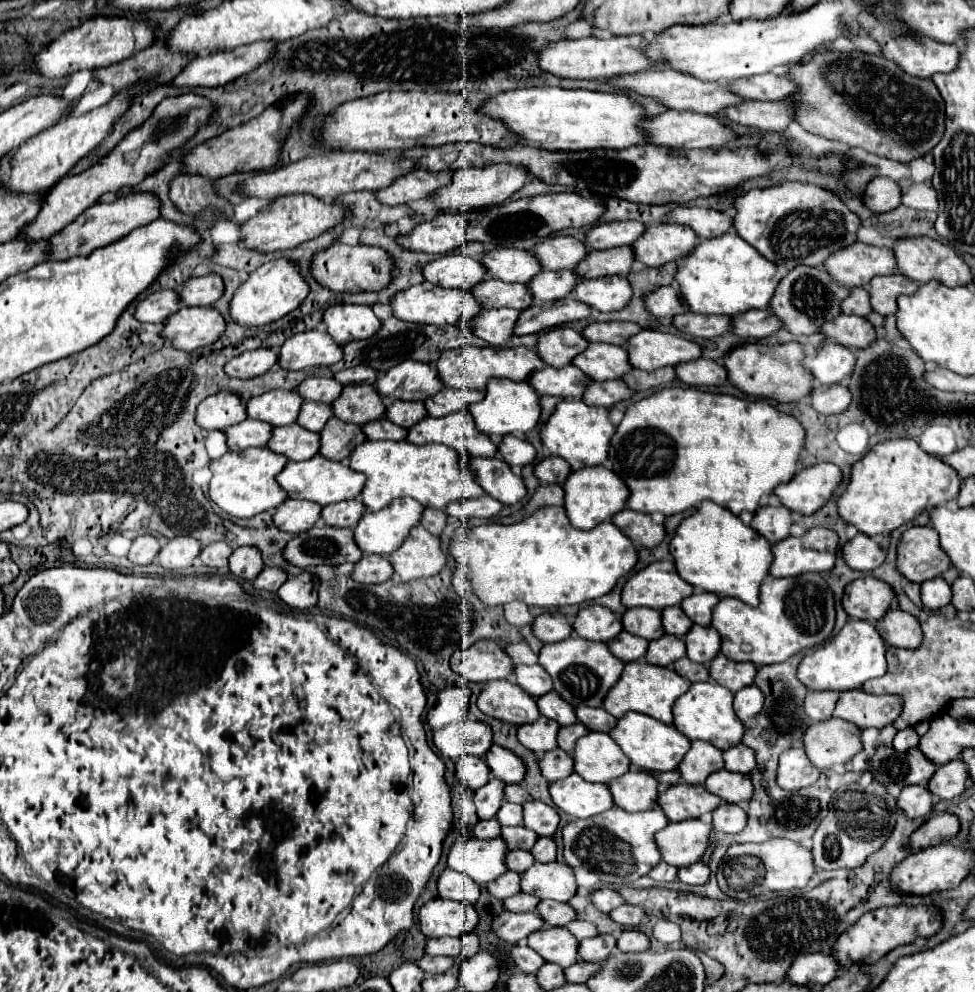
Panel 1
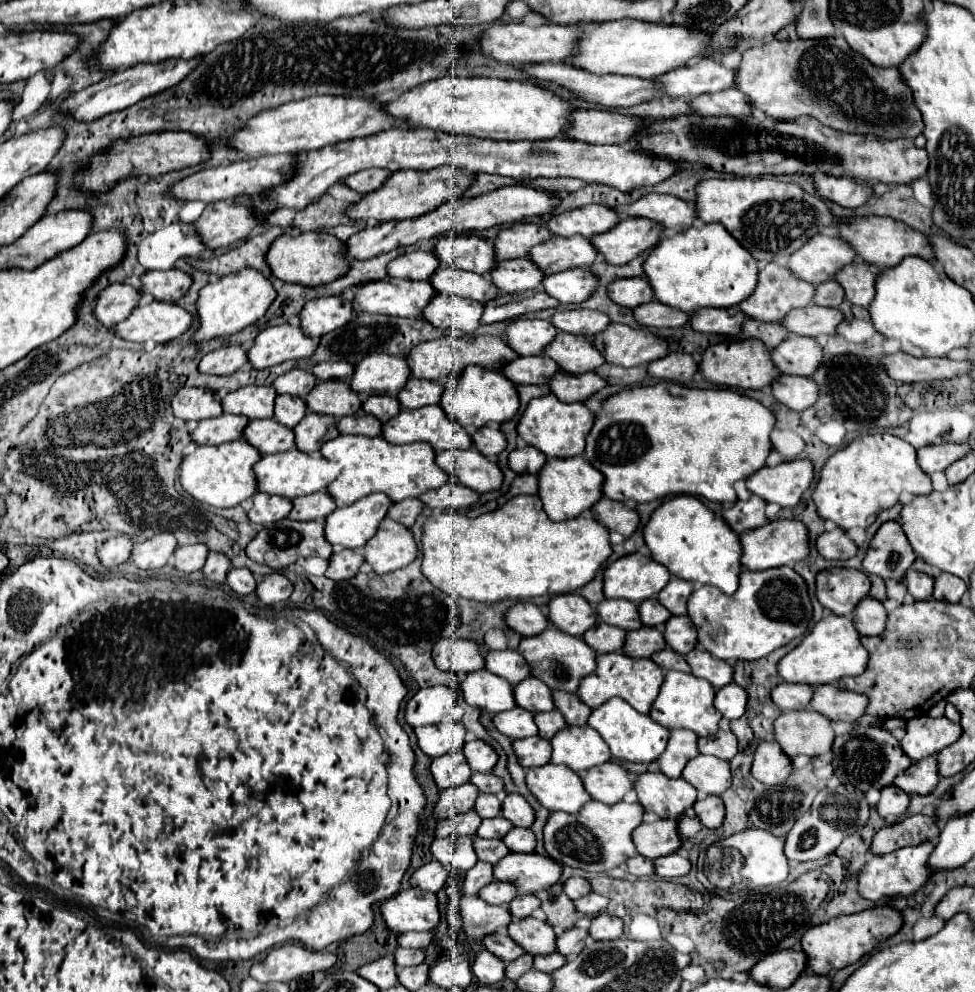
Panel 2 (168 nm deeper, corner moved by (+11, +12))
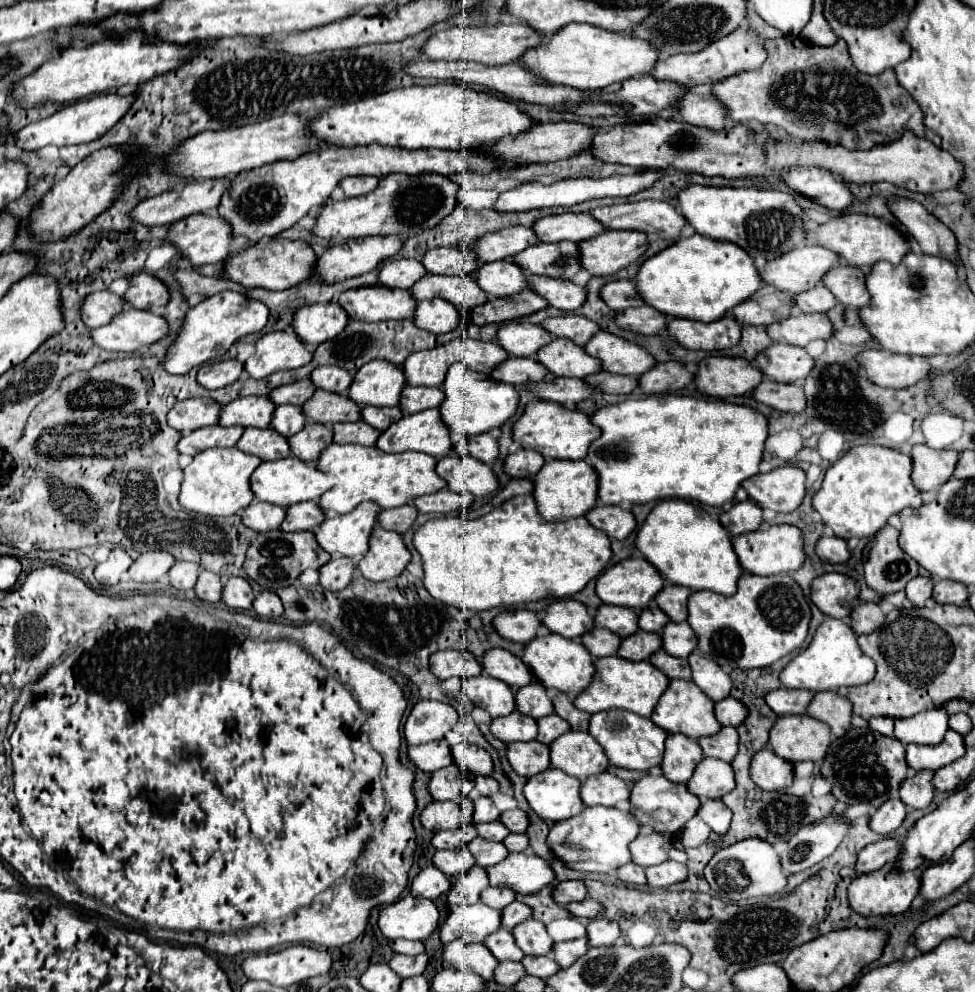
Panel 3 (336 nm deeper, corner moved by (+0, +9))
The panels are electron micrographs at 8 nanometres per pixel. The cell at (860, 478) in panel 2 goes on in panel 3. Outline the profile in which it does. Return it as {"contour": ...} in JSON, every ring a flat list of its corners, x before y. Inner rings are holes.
{"contour":[[876,444,850,448,840,460,836,460,826,470,824,482,812,498,812,508,822,516,822,522,834,530,834,536,844,540,852,536,858,536,858,538,874,536,886,524,888,516,898,514,904,508,918,508,918,506,922,506,922,498,920,498,920,492,914,490,914,484,910,482,910,456,892,448,876,446]]}

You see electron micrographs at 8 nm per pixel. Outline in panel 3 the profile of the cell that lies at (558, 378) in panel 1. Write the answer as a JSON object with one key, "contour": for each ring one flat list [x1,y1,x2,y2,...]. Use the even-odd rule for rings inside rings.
{"contour":[[516,356,506,358,504,362,500,362,500,366,496,366,490,372,490,378,498,382,508,382,514,386,526,384,526,382,538,382,538,380,544,380,546,376,548,376,548,370,536,360,516,358]]}

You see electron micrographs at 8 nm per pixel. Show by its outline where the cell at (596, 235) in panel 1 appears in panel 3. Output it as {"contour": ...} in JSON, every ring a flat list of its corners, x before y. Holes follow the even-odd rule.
{"contour":[[590,214,544,216,532,224,532,230,538,242,582,242,604,232,602,228,598,228,598,222,590,218]]}

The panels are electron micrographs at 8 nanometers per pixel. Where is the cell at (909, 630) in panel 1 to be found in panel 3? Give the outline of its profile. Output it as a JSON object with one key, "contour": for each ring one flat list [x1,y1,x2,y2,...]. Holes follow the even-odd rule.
{"contour":[[860,602,854,606,852,614,850,614,850,628,856,634,870,634,874,632,878,626,882,626,882,618,884,612,880,610,878,604,874,602]]}

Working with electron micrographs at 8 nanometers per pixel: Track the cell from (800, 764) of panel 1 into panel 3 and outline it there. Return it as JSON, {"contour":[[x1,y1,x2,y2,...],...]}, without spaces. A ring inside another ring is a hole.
{"contour":[[762,748,750,762,750,778,762,790,784,790,792,784,792,764,778,758,770,748]]}

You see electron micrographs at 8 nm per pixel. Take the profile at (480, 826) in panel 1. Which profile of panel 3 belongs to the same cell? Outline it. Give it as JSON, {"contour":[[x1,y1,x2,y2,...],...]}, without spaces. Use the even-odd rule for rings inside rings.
{"contour":[[466,824,462,828,456,828,456,830,442,830,442,832,436,832,434,838,432,838,432,846,436,850,444,850,444,848,458,848,458,846,464,846,468,844,470,840,474,840,476,834,474,834,474,824]]}

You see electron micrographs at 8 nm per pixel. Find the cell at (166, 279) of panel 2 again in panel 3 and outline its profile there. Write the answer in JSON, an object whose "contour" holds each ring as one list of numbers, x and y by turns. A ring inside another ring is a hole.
{"contour":[[150,274,130,276,130,286,124,292,126,304,136,310,148,310,152,314,162,314,168,302,166,286]]}

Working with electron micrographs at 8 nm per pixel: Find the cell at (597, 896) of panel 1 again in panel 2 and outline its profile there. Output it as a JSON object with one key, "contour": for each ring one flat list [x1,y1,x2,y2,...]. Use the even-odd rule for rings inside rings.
{"contour":[[583,877,567,879,565,885,563,885,563,889,565,889,565,893,567,893,573,901,579,899,579,897,583,897,583,895,589,895,589,893,591,893,591,885,589,885,589,881,583,879]]}

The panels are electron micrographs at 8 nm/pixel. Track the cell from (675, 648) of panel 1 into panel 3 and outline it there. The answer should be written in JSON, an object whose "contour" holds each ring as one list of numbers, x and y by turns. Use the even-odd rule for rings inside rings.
{"contour":[[638,630,636,634,622,640,618,648,618,656,626,660,648,660,650,654,662,648,662,638,656,632]]}

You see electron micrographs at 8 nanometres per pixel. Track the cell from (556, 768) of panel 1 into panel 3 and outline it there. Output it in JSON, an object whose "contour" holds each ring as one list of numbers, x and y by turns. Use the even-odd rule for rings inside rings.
{"contour":[[514,742,506,746,506,758,518,776,534,776,550,768,550,750,546,744,532,742]]}

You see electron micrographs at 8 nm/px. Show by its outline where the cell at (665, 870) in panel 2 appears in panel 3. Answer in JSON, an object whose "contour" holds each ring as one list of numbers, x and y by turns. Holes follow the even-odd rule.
{"contour":[[668,860,668,862,646,868,646,878,648,878,646,884,652,886,652,888,668,888,668,886,672,886,676,882,686,880,688,870,686,870,686,864]]}

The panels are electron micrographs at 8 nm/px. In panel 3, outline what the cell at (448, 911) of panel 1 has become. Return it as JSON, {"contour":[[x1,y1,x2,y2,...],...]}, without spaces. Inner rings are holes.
{"contour":[[408,894,380,910,378,928,388,940,426,940,438,928,438,918,432,900]]}

